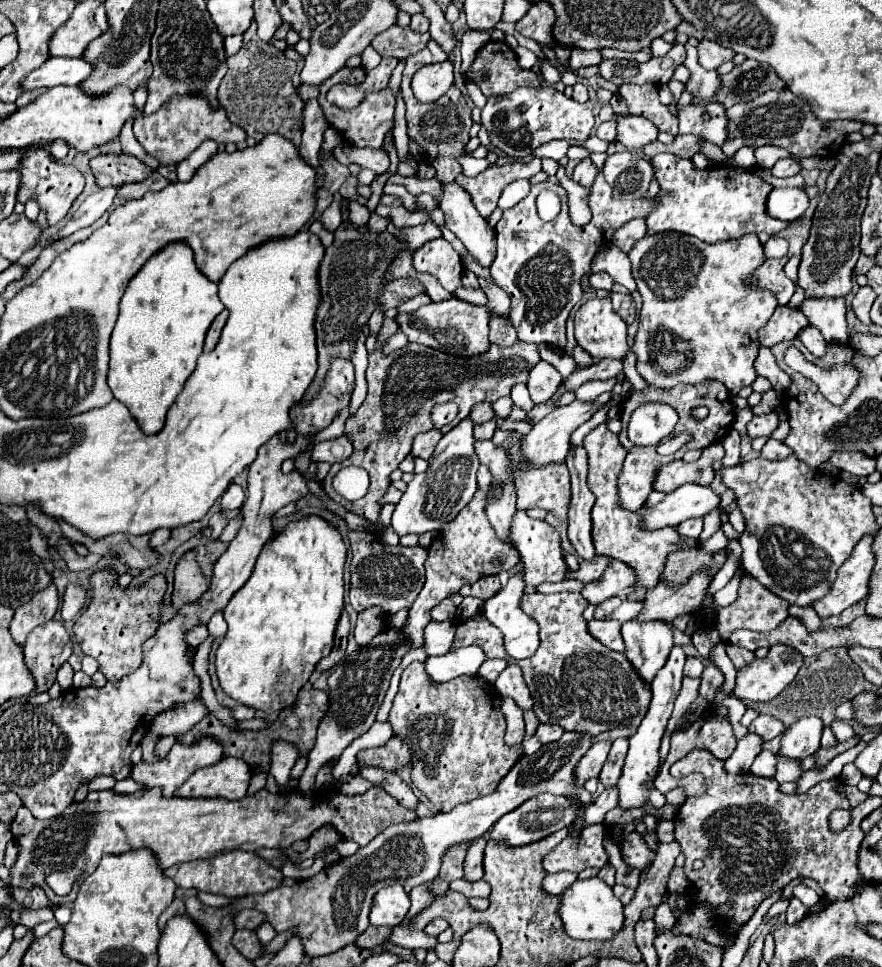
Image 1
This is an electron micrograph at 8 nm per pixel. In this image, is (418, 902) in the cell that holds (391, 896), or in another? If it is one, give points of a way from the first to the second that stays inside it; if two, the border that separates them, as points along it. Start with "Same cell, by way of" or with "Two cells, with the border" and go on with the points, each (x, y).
Two cells, with the border (402, 924), (402, 921), (404, 921), (404, 918), (406, 917), (407, 913), (409, 913), (411, 907), (409, 894)

